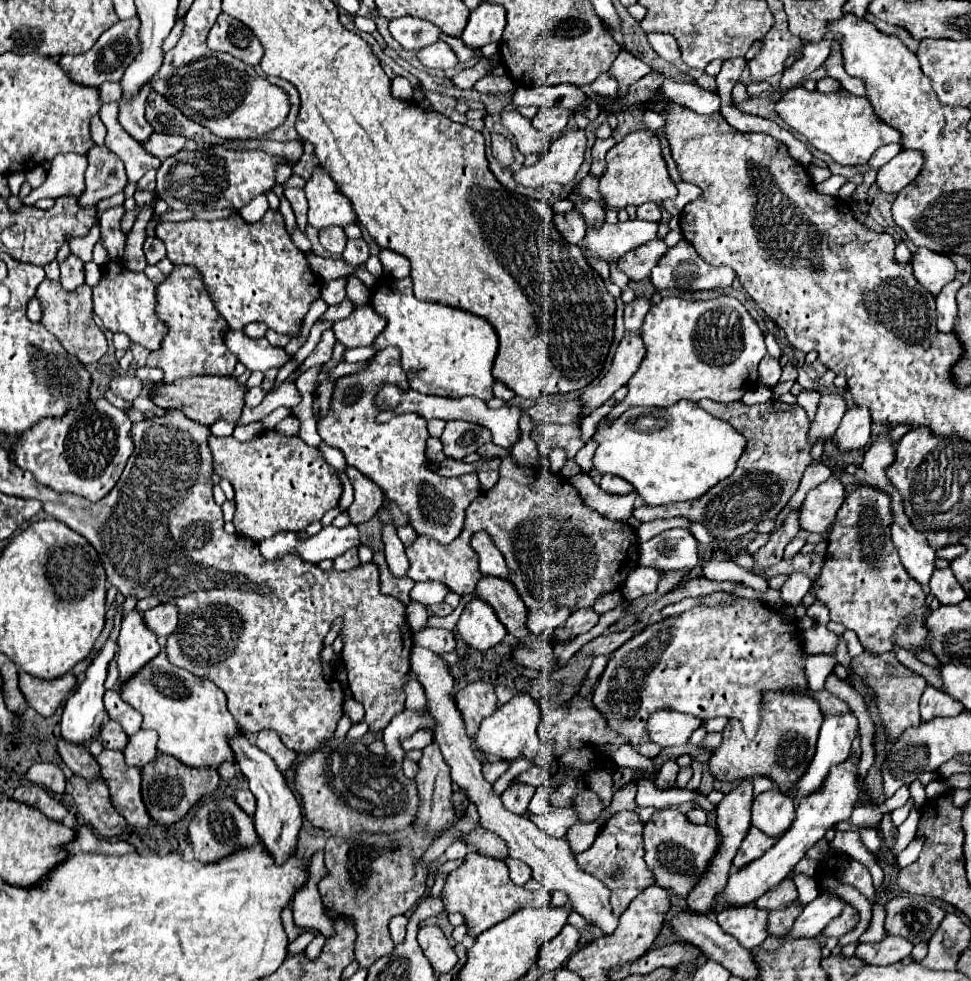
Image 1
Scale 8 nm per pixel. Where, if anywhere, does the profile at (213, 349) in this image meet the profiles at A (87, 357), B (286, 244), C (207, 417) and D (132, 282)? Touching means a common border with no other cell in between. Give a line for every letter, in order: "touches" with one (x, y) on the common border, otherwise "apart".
A: apart
B: touches (206, 292)
C: touches (196, 376)
D: touches (159, 319)

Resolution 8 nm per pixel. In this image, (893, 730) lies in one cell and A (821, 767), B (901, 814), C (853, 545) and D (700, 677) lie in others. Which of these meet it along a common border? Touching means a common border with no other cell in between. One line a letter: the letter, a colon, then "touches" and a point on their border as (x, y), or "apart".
A: apart
B: apart
C: touches (877, 654)
D: apart

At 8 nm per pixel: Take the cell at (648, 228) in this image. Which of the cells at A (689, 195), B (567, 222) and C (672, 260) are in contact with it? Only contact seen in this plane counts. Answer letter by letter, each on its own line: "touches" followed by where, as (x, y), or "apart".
A: apart
B: touches (584, 234)
C: apart

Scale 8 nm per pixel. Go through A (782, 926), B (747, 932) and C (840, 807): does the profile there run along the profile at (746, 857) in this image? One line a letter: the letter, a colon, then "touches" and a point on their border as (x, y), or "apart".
A: apart
B: apart
C: touches (757, 858)

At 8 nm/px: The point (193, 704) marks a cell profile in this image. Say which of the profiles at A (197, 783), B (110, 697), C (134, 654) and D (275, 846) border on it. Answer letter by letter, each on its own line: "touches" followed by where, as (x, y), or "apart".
A: touches (185, 762)
B: touches (133, 707)
C: touches (139, 670)
D: touches (231, 746)

